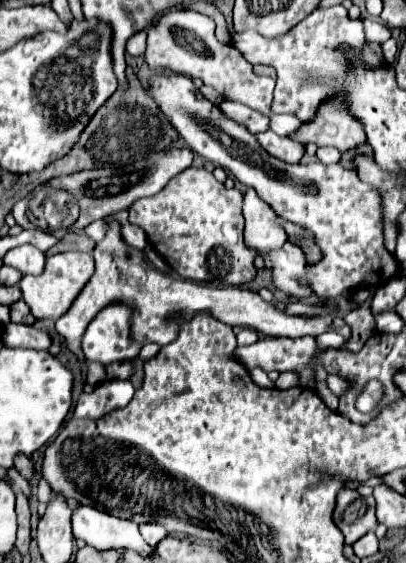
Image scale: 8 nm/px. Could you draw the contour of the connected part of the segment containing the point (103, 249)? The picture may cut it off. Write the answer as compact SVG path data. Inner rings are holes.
M112 220L106 226L106 236L94 248L96 272L82 288L70 310L56 320L56 330L60 336L66 338L68 348L82 360L82 368L86 372L86 360L82 358L82 350L78 342L82 340L82 330L86 330L86 322L106 306L106 302L114 302L114 298L130 298L134 302L134 340L142 344L156 342L166 346L176 340L180 332L180 322L192 320L196 314L210 312L212 318L232 326L232 328L252 328L258 330L262 336L284 336L284 338L302 338L302 336L318 336L326 330L338 330L348 338L348 326L340 322L336 316L290 316L276 306L264 302L258 292L248 288L216 288L204 286L192 280L174 280L160 270L152 268L140 250L128 246L120 234L120 222ZM136 264L136 266L134 266Z

